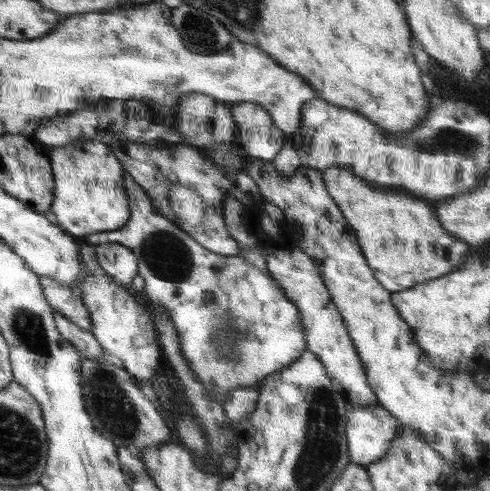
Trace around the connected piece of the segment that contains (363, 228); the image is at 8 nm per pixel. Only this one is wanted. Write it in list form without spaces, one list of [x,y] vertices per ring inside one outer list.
[[[330,166],[322,171],[324,184],[329,195],[340,208],[344,218],[356,232],[358,244],[372,269],[376,280],[391,293],[412,288],[418,283],[428,282],[454,272],[473,250],[462,238],[449,234],[436,217],[431,202],[410,196],[394,189],[376,189],[362,177],[348,169]]]

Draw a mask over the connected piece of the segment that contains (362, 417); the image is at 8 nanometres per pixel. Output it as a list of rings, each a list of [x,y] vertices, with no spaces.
[[[348,404],[345,410],[345,436],[347,454],[351,463],[368,467],[380,461],[388,453],[398,426],[400,422],[380,404],[376,406]]]

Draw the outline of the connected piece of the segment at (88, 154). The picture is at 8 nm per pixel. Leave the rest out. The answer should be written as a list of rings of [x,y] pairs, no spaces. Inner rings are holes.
[[[77,139],[70,145],[49,149],[48,159],[56,184],[50,210],[64,231],[84,236],[123,229],[131,218],[130,195],[124,182],[123,163],[108,145]]]

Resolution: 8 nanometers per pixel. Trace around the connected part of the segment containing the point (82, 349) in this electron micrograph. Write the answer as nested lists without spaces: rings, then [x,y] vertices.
[[[55,311],[55,322],[60,334],[74,345],[79,354],[88,358],[106,357],[102,346],[90,331],[76,326],[71,320],[58,313],[58,311]]]

